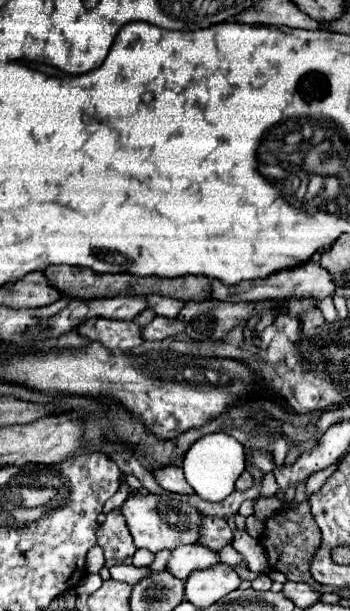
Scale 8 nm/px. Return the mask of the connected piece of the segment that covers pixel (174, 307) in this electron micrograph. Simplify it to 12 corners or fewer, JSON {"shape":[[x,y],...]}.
{"shape":[[146,297],[156,315],[176,317],[184,301]]}

